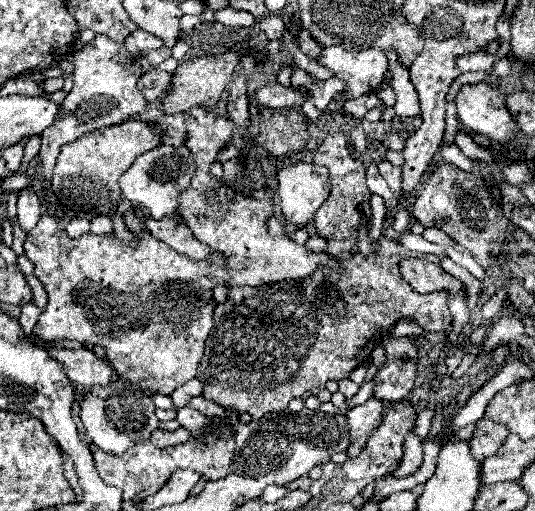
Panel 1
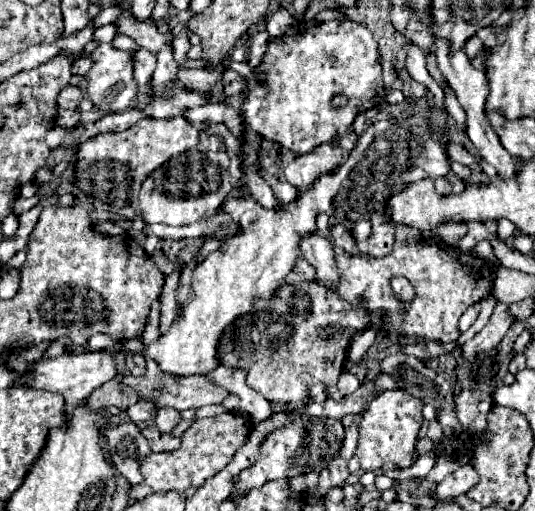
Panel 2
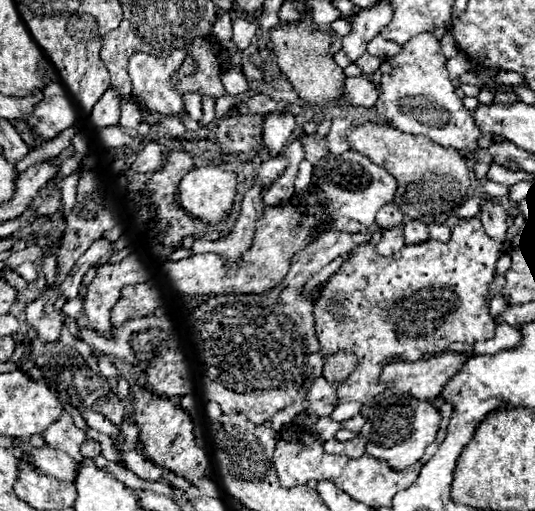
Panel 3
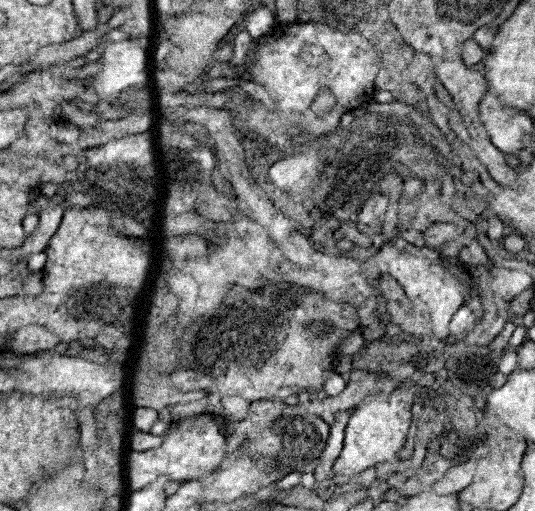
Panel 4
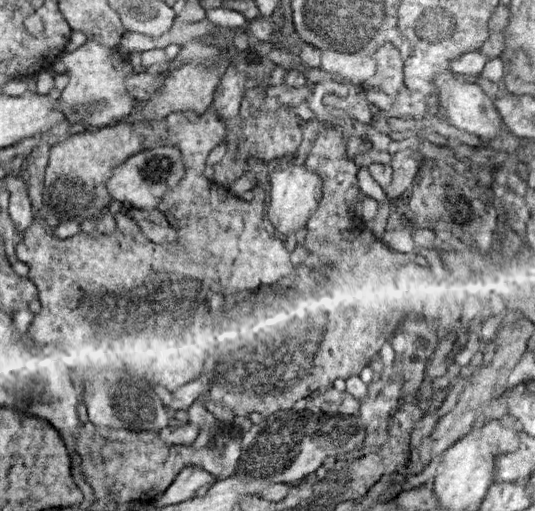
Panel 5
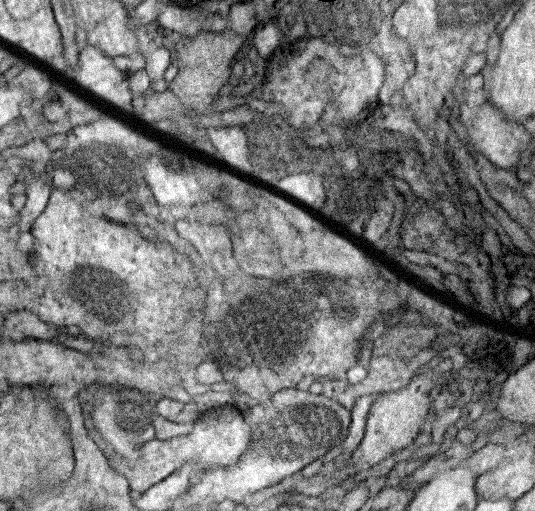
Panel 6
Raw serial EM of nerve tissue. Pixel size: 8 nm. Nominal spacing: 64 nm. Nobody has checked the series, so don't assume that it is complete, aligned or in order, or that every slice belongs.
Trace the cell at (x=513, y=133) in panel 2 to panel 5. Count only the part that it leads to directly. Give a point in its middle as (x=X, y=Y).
(x=465, y=105)

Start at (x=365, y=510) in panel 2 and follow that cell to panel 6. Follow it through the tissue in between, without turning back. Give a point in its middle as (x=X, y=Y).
(x=390, y=494)

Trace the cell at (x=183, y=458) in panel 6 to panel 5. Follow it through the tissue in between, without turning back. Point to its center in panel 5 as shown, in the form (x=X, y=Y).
(x=137, y=467)

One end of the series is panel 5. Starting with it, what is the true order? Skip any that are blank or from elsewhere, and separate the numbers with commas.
5, 1, 3, 6, 4, 2

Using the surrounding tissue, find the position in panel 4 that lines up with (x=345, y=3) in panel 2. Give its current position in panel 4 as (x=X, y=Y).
(x=331, y=3)

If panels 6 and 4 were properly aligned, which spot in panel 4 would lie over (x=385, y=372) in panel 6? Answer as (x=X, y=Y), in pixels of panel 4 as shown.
(x=365, y=386)

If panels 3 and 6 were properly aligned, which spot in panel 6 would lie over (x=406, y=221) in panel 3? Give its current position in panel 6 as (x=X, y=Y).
(x=124, y=198)

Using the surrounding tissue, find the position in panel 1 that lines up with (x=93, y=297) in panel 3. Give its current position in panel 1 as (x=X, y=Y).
(x=464, y=306)

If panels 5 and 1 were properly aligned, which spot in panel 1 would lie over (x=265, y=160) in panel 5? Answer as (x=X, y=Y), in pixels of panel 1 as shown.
(x=273, y=159)

